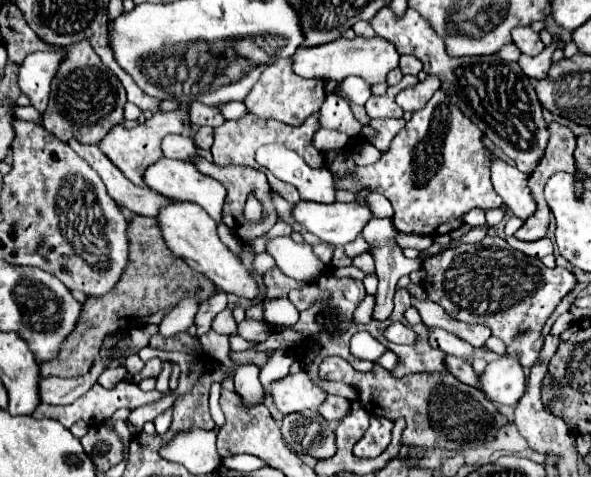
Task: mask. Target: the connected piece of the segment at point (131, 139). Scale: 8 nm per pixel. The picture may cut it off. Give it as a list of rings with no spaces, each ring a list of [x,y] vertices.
[[[182,104],[180,108],[172,110],[172,112],[156,112],[150,120],[146,120],[144,124],[138,124],[136,128],[132,130],[126,130],[122,126],[114,126],[106,138],[98,144],[100,150],[112,160],[112,164],[134,184],[138,186],[146,186],[144,182],[144,172],[150,164],[158,162],[162,158],[162,152],[160,152],[160,142],[166,134],[176,134],[176,132],[184,132],[186,128],[186,120],[188,120],[188,106]]]

